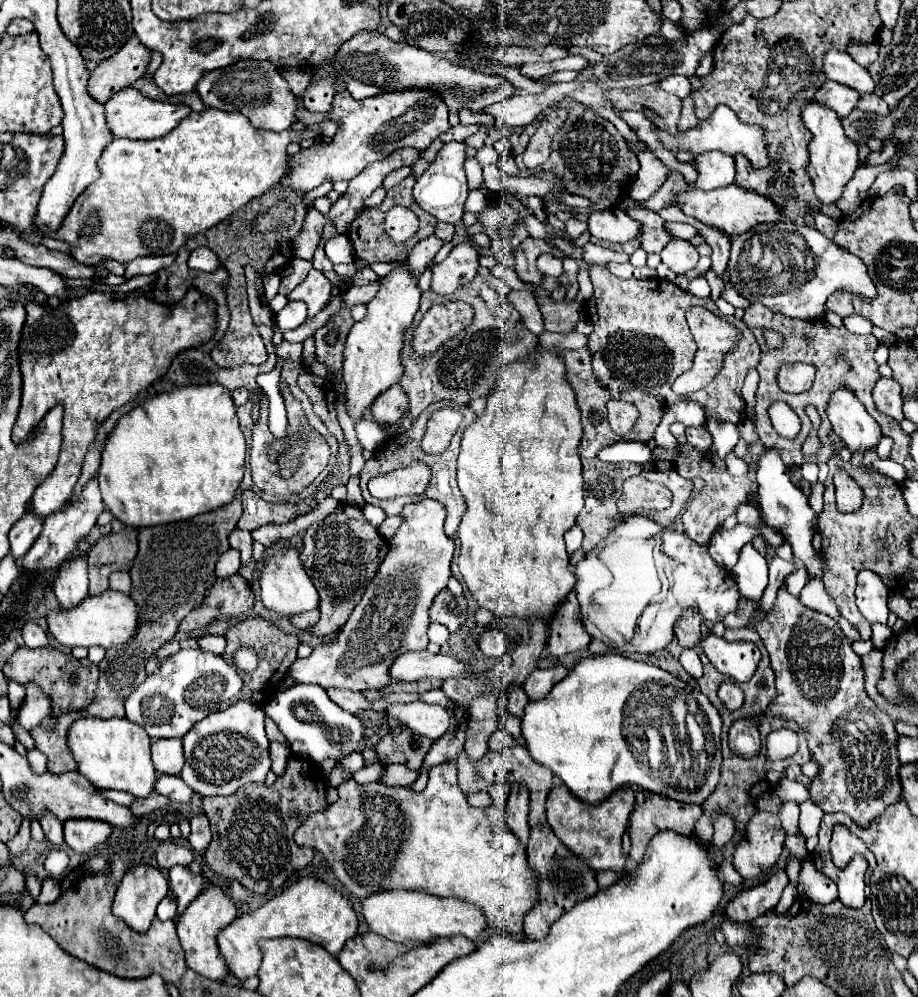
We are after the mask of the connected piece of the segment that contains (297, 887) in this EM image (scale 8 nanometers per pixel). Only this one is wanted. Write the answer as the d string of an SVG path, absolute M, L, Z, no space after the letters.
M302 878L296 884L288 886L282 894L268 900L262 908L250 914L238 916L232 924L222 928L216 936L218 948L222 958L226 960L228 972L236 976L238 980L246 980L250 976L256 976L260 968L260 948L258 940L262 938L302 938L310 940L330 954L338 956L338 952L344 948L344 944L356 936L358 930L358 918L342 894L338 894L328 884L314 880L314 878Z

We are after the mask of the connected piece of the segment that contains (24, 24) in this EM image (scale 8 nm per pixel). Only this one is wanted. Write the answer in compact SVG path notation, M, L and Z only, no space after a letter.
M16 18L8 26L8 34L30 34L30 32L34 32L34 24L24 18Z

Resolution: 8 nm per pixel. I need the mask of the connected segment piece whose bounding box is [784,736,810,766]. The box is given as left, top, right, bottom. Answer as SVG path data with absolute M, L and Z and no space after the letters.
M800 736L800 748L798 748L798 752L794 754L796 756L796 760L790 756L788 760L784 760L786 762L786 766L790 764L790 760L792 762L798 762L798 764L804 764L804 762L808 762L810 760L810 752L808 752L808 746L806 746L806 738L804 736Z

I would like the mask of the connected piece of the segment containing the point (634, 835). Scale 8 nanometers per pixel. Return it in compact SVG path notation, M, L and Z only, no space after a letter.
M650 792L646 796L646 802L644 804L638 804L632 814L630 814L630 820L628 820L628 834L630 834L630 842L632 842L632 848L630 848L630 858L640 864L642 862L642 856L646 852L646 846L648 842L662 830L672 830L672 832L678 832L682 836L690 836L694 832L694 824L696 820L702 816L702 808L696 806L696 804L688 804L688 802L676 802L676 800L670 800L668 796L658 796L654 792Z

